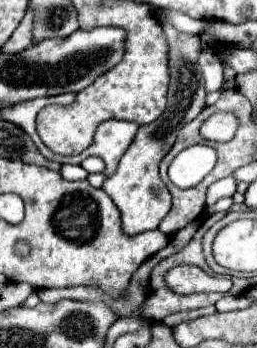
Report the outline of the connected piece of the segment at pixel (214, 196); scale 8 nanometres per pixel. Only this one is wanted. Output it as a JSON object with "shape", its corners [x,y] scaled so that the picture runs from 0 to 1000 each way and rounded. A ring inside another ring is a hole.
{"shape":[[[895,503],[895,509],[872,509],[872,514],[840,520],[840,526],[825,526],[825,532],[809,537],[809,555],[817,555],[817,566],[802,572],[802,589],[825,595],[848,572],[864,572],[864,566],[903,566],[903,560],[918,555],[918,520],[903,514],[903,503]]]}

